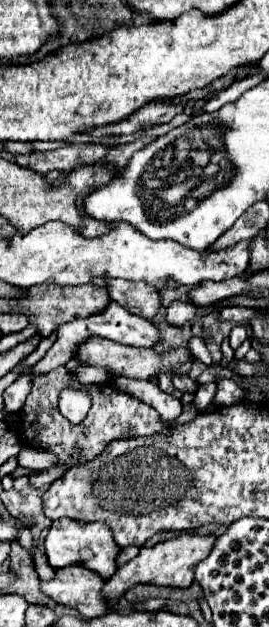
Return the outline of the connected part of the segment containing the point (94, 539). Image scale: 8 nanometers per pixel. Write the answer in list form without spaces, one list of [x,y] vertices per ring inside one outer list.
[[[59,518],[51,524],[49,534],[45,538],[47,562],[53,568],[65,568],[71,564],[79,564],[79,566],[85,566],[85,568],[101,574],[103,578],[111,578],[115,574],[117,552],[119,552],[119,548],[115,546],[115,542],[111,538],[111,530],[103,522],[77,522],[77,520]]]

